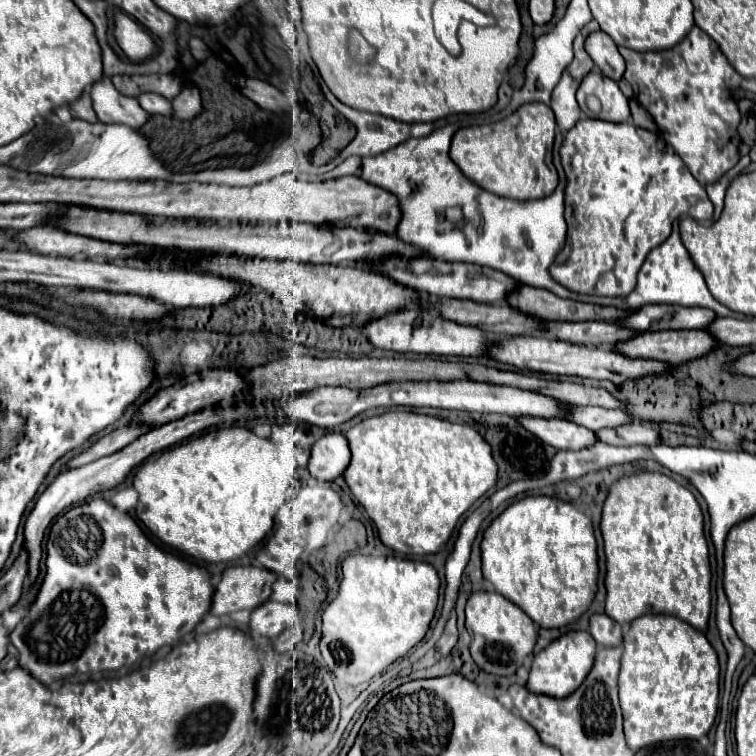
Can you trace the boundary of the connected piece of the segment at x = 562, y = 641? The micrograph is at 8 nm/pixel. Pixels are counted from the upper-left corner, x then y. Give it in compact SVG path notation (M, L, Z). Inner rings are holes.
M569 631L559 639L551 641L543 651L533 657L527 689L533 693L545 693L551 697L567 697L571 695L581 681L587 677L595 657L595 641L587 631Z

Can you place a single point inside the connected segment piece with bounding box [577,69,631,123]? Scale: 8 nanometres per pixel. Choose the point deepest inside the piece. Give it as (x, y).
(615, 105)

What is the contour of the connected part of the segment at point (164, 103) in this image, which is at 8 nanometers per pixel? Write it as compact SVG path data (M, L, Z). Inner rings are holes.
M147 91L147 93L141 93L139 97L137 97L137 101L139 101L139 105L147 111L147 113L151 113L151 115L171 115L171 101L169 99L165 99L163 95L159 95L159 93L151 93L151 91Z

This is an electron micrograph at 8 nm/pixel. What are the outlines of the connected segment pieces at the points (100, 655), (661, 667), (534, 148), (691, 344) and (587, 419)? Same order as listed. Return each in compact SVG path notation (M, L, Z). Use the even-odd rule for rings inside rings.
M93 499L87 505L69 509L63 517L59 517L53 527L51 527L51 535L47 541L47 573L45 579L37 591L35 601L29 605L27 615L15 625L15 629L9 633L9 643L17 649L19 653L19 667L25 667L37 681L41 681L43 685L51 685L53 681L65 679L73 673L99 673L99 671L117 671L121 667L131 667L133 663L137 663L141 657L153 657L161 647L165 645L175 645L179 639L183 639L187 633L191 633L195 629L195 625L203 619L203 615L209 611L211 607L211 595L213 595L213 587L209 585L209 573L185 559L177 559L175 555L161 551L157 545L153 545L149 541L149 537L141 531L141 527L135 523L135 519L127 513L117 511L113 505L109 505L103 499ZM89 623L101 623L99 629L89 637Z
M641 615L623 631L623 657L619 671L619 701L629 749L639 751L645 745L667 739L699 739L717 715L719 705L719 663L717 653L701 631L673 615Z
M545 103L521 105L507 119L491 125L463 127L453 135L449 155L473 183L485 191L509 199L541 199L557 187L551 147L555 139L555 115Z
M643 331L629 341L617 343L613 351L629 359L655 359L669 365L709 353L715 341L705 331Z
M577 405L577 413L573 413L575 425L585 425L587 429L603 429L603 427L619 427L629 423L629 417L621 409L601 409L593 405Z

